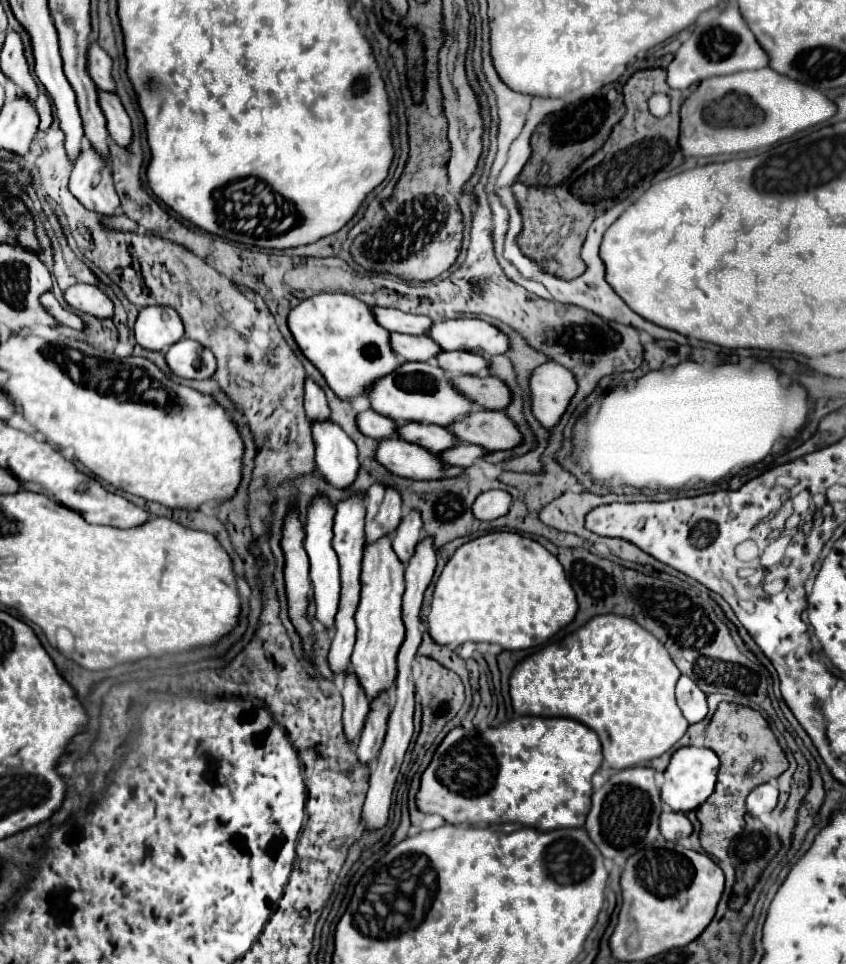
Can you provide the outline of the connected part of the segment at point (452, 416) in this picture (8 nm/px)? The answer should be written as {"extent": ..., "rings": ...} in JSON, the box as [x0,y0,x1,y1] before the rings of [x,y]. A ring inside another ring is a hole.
{"extent":[368,360,474,428],"rings":[[[406,360],[396,372],[382,378],[368,390],[372,410],[392,418],[398,424],[404,422],[428,422],[444,428],[452,428],[454,422],[466,418],[474,410],[474,402],[466,398],[450,380],[450,376],[436,364]]]}

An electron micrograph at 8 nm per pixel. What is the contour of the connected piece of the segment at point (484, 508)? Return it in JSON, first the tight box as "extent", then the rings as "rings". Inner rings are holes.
{"extent":[472,490,512,520],"rings":[[[490,490],[476,498],[472,510],[478,520],[494,520],[510,510],[512,496],[506,490]]]}

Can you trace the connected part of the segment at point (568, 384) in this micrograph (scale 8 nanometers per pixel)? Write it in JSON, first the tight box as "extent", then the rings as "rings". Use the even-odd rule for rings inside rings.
{"extent":[530,360,576,430],"rings":[[[550,360],[534,370],[530,386],[534,416],[544,428],[552,430],[576,394],[576,378],[562,364]]]}

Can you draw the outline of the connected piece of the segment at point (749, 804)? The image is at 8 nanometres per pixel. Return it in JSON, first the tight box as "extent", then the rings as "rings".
{"extent":[746,782,778,816],"rings":[[[766,782],[756,786],[748,798],[746,798],[746,812],[750,816],[762,816],[766,812],[772,812],[778,804],[778,786],[776,782]]]}

